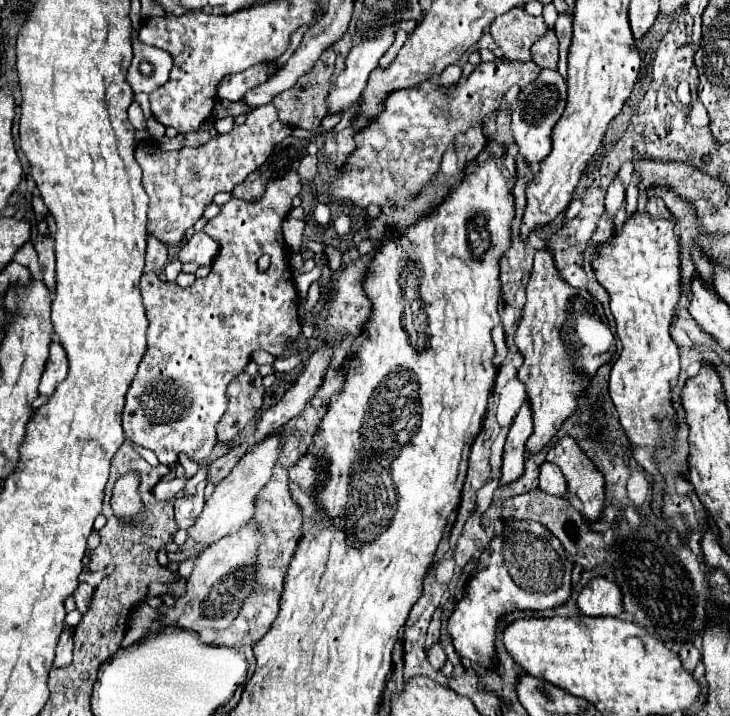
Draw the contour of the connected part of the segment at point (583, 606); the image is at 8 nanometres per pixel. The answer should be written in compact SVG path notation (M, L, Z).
M595 577L581 589L581 593L577 597L577 607L583 615L615 617L623 611L621 591L615 583L603 579L603 577Z

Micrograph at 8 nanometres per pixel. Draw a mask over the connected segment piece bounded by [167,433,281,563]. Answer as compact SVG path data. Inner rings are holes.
M279 433L269 435L265 441L261 441L259 445L251 447L243 459L235 465L235 469L217 483L215 491L205 499L205 507L201 511L201 515L197 517L197 521L187 529L189 537L195 541L191 549L185 551L177 551L177 553L167 553L169 563L181 563L185 559L193 559L197 553L205 551L205 547L213 545L217 539L239 531L251 517L253 517L253 503L255 503L255 495L263 489L263 485L271 479L271 469L279 457L281 451L281 443L279 443Z

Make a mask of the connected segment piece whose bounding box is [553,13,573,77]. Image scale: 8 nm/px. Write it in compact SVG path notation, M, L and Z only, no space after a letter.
M559 13L557 21L555 21L555 35L559 39L559 73L563 77L567 77L567 51L571 45L571 15L569 13Z

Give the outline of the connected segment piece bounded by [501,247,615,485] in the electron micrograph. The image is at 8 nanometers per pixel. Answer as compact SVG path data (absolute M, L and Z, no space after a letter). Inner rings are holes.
M545 247L535 253L535 263L525 285L525 293L527 301L517 327L515 343L525 359L519 369L519 377L527 387L529 401L525 399L505 441L501 467L503 485L523 475L525 443L527 451L541 451L553 439L561 423L577 409L577 397L583 393L583 389L587 389L595 371L615 353L615 337L609 331L609 325L605 325L607 317L603 313L603 305L589 291L575 289L561 279L551 249Z

